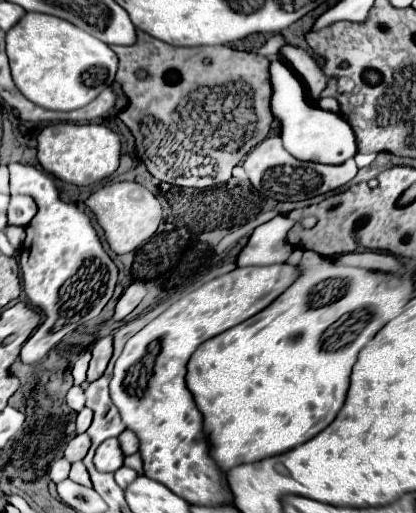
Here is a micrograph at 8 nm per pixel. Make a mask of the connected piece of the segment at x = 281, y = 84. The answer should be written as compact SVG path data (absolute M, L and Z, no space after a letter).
M274 60L270 64L272 76L272 112L282 122L282 142L284 148L298 160L310 160L320 164L342 164L348 158L356 156L356 136L352 126L334 112L326 112L318 106L310 106L306 102L306 92L302 82L294 76L294 72L282 62Z

